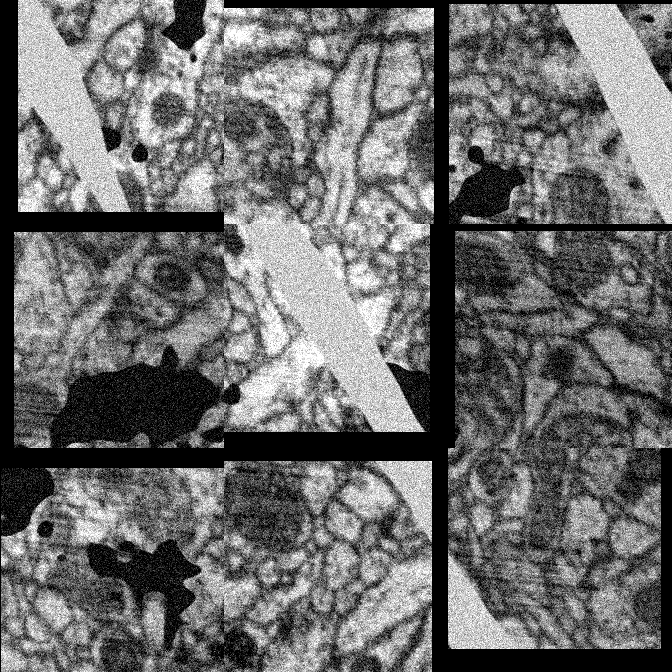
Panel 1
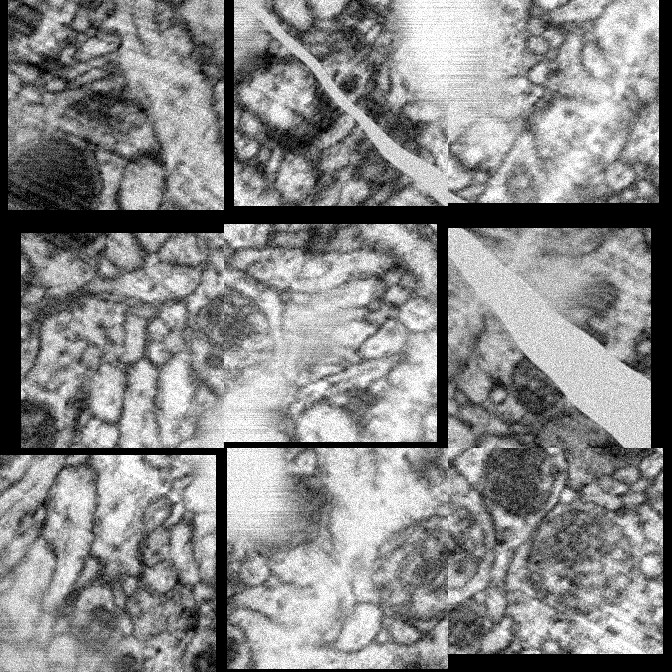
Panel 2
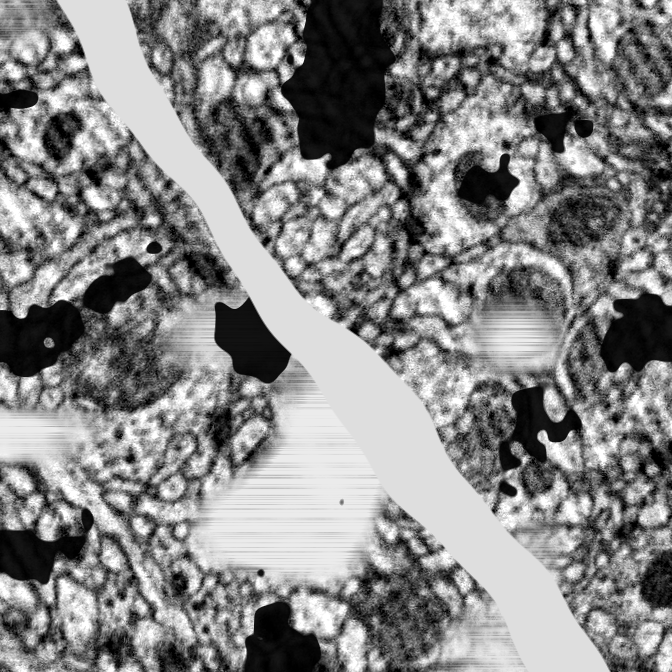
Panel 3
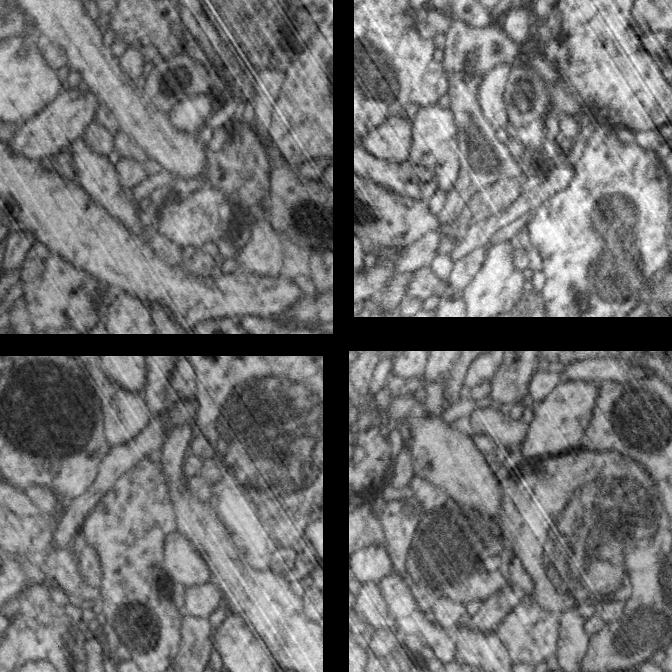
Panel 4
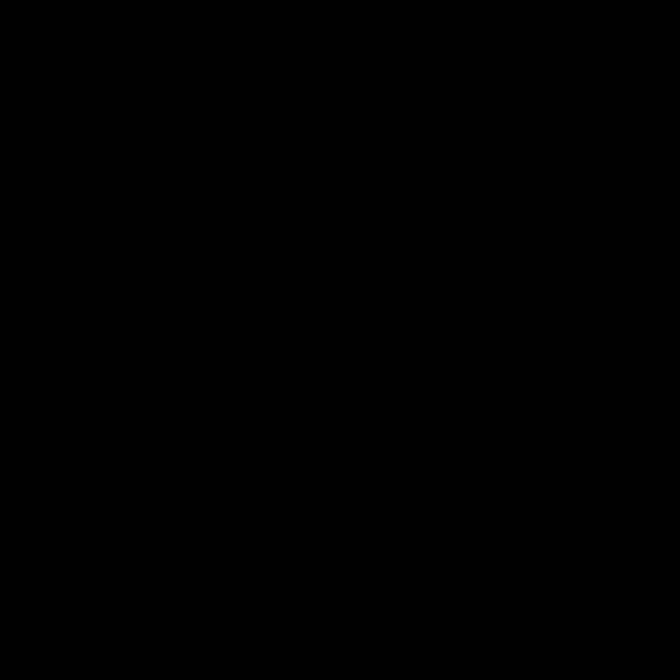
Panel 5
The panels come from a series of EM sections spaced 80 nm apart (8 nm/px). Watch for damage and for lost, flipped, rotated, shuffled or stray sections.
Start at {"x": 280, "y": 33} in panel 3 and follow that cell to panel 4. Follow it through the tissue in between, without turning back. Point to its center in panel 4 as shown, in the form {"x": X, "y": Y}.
{"x": 392, "y": 141}

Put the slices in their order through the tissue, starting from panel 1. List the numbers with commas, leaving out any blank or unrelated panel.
1, 4, 2, 3

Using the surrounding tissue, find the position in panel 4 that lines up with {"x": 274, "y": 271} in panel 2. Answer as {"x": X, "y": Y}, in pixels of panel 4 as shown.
{"x": 305, "y": 316}

